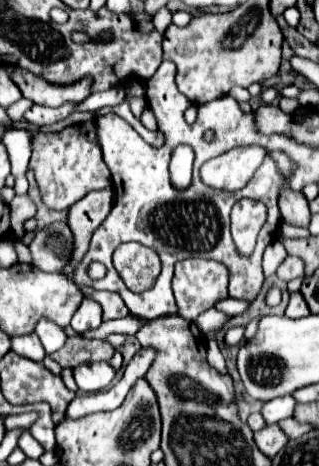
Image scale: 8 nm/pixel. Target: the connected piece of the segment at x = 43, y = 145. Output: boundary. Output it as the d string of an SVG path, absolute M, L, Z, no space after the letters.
M77 123L55 135L35 133L33 155L29 169L35 171L35 179L43 197L43 203L51 209L67 209L75 201L83 199L91 191L99 191L111 185L109 169L101 157L99 145L95 143L95 123Z

